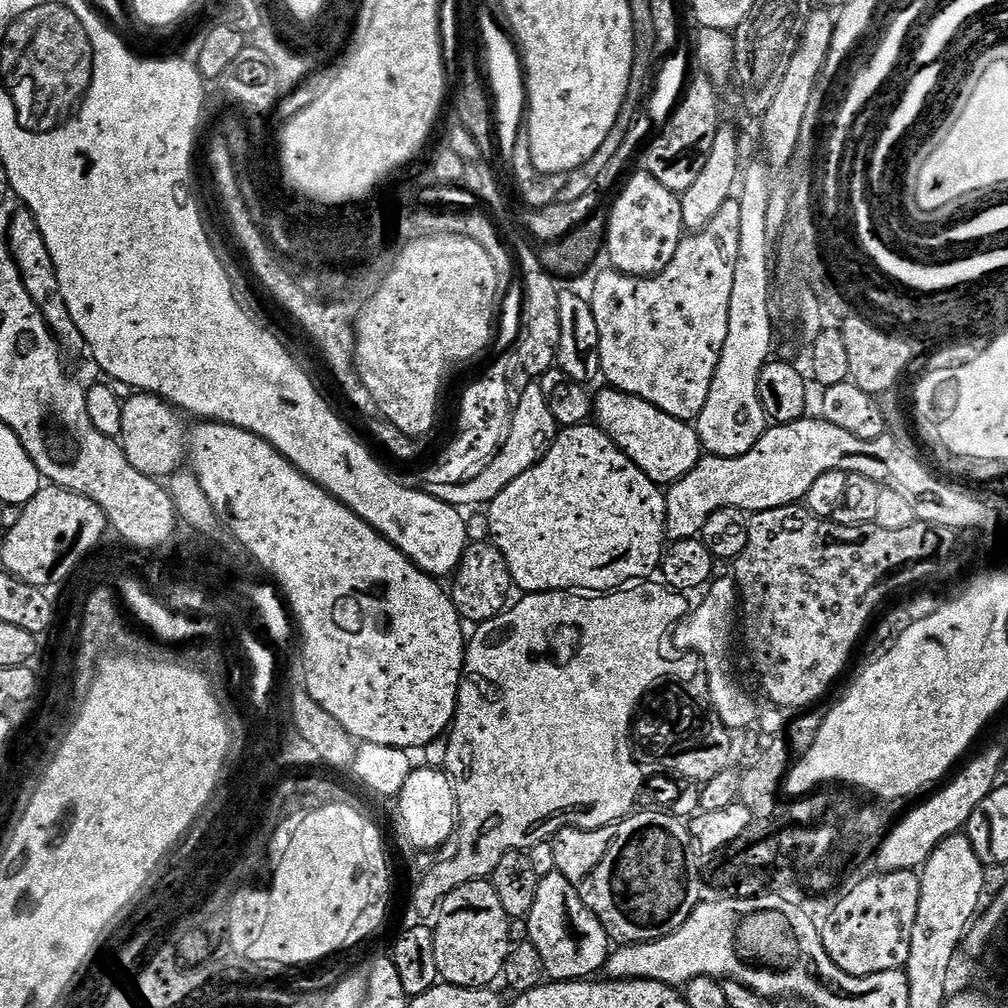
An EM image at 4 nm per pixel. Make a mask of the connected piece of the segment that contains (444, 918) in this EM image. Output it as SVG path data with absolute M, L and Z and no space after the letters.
M491 879L466 882L455 888L440 901L435 920L434 958L443 983L459 988L486 988L501 979L513 943L512 924Z

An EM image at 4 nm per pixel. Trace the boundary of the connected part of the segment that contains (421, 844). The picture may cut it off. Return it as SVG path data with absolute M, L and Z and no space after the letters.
M413 767L406 780L406 786L402 786L398 797L398 817L400 816L401 822L404 823L402 834L421 853L432 852L435 848L442 847L458 832L456 785L448 779L447 771L437 768Z

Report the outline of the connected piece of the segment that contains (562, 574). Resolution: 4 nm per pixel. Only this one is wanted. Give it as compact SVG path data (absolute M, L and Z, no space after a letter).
M585 422L573 428L560 428L556 434L556 441L550 446L550 450L543 458L526 474L520 474L492 499L487 505L488 532L491 543L505 556L506 565L512 575L512 583L521 593L531 594L533 592L563 592L565 590L579 590L584 594L608 594L613 590L623 589L633 582L644 582L649 579L651 572L659 569L661 559L666 551L666 529L664 519L666 518L666 506L668 501L661 485L655 484L646 476L643 470L636 472L638 466L626 453L623 452L614 441L604 433L595 423Z

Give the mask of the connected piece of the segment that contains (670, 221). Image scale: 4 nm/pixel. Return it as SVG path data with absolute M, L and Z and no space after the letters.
M643 170L624 188L624 193L616 200L616 205L611 205L608 214L608 238L606 241L606 260L615 271L627 276L657 276L678 254L680 241L686 235L686 223L682 218L680 196L663 186L653 175Z

